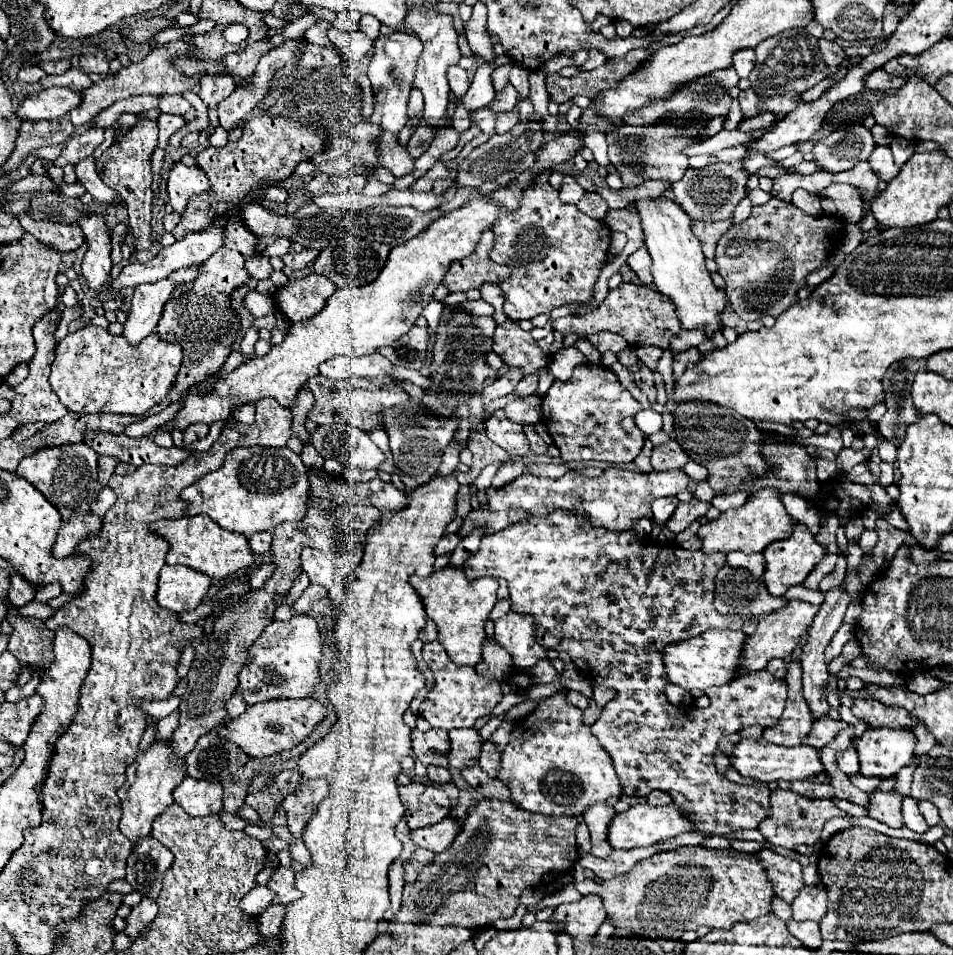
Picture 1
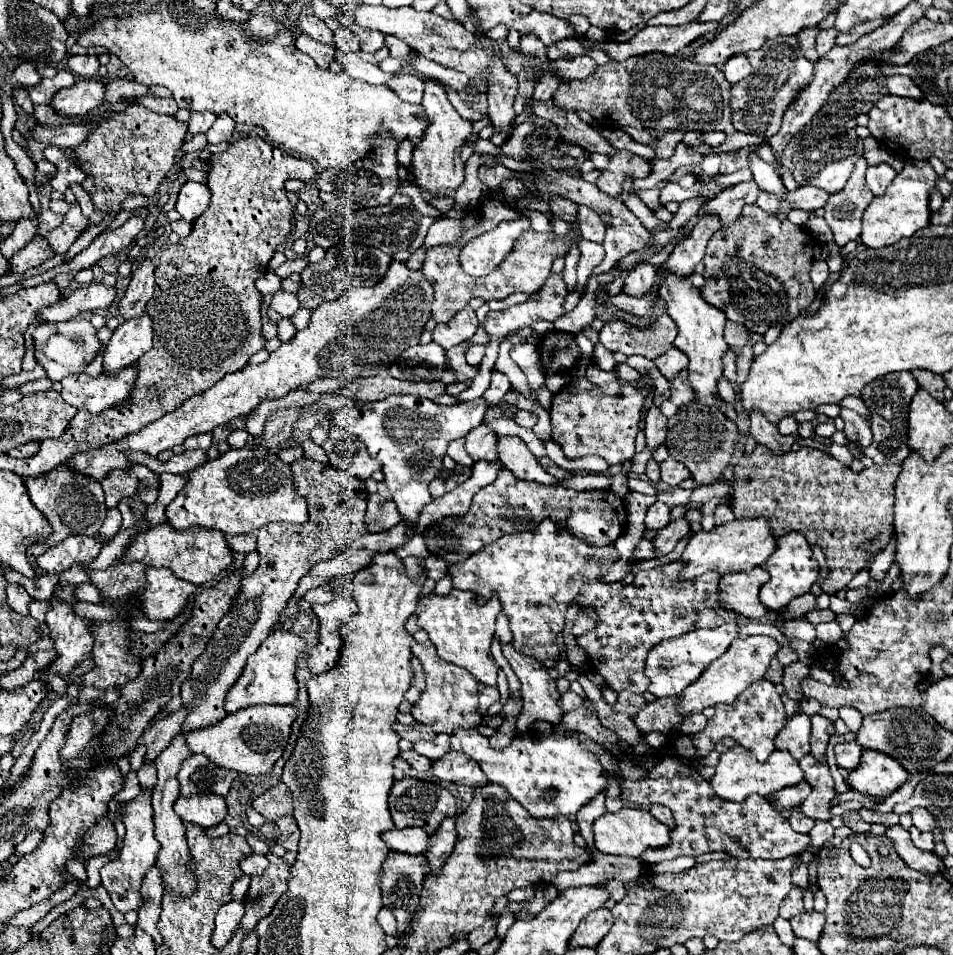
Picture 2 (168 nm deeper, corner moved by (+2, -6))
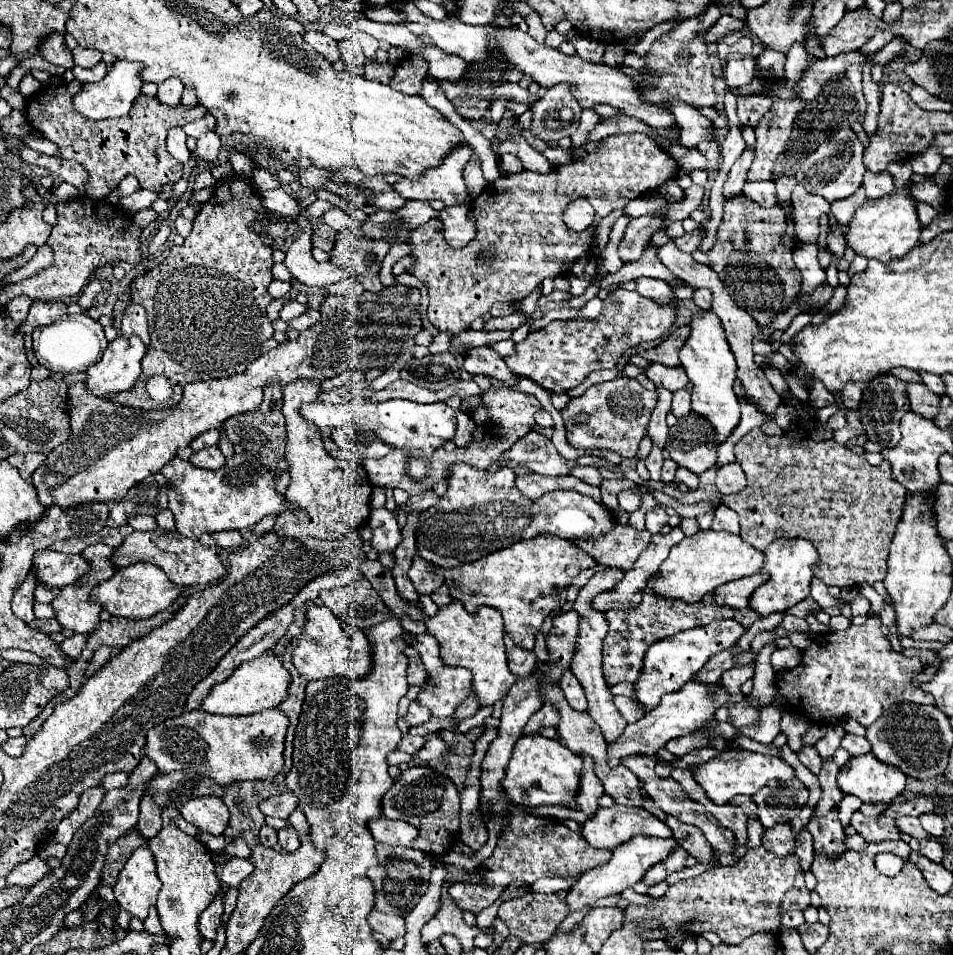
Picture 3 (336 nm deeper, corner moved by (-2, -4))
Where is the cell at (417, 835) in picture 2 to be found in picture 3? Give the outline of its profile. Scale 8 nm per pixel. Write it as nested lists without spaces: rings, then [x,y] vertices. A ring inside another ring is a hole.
[[[386,817],[370,821],[368,829],[378,843],[404,845],[404,847],[410,847],[416,841],[416,837],[420,835],[420,831],[412,829],[412,825],[408,825],[404,821],[390,821]]]

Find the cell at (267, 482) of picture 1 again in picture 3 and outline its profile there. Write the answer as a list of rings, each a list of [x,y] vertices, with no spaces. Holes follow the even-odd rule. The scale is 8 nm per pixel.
[[[234,453],[216,471],[204,471],[188,461],[174,457],[160,473],[170,483],[168,489],[168,509],[174,513],[176,531],[188,539],[200,539],[204,533],[218,533],[228,529],[248,529],[260,523],[266,515],[280,513],[302,513],[298,505],[292,505],[284,495],[276,491],[276,473],[262,465],[258,457]]]

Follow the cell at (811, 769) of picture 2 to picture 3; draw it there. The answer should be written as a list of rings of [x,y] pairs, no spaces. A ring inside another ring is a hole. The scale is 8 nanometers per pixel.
[[[830,809],[830,813],[826,815],[812,815],[806,829],[812,833],[814,837],[814,849],[816,851],[824,851],[826,855],[840,855],[846,847],[842,845],[844,829],[838,821],[838,809]]]

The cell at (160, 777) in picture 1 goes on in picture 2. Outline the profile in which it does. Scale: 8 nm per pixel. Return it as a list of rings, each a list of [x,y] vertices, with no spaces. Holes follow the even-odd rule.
[[[150,791],[140,793],[136,799],[128,801],[124,805],[124,817],[122,823],[126,827],[124,835],[124,847],[120,851],[120,859],[114,863],[108,863],[100,869],[102,875],[102,887],[108,891],[112,903],[120,913],[126,911],[138,911],[142,907],[142,895],[140,887],[144,881],[146,871],[154,865],[156,855],[158,855],[158,841],[154,839],[154,821],[152,821],[152,805],[150,805]]]

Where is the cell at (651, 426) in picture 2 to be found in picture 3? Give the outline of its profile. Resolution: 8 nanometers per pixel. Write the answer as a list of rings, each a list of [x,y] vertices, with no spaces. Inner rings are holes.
[[[654,443],[654,445],[652,445],[650,455],[646,457],[646,467],[648,467],[650,479],[660,481],[660,467],[662,467],[662,461],[664,461],[664,457],[662,457],[662,447]]]

